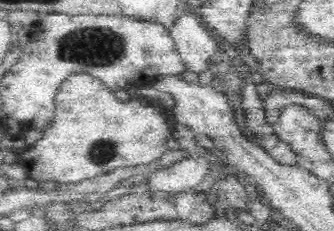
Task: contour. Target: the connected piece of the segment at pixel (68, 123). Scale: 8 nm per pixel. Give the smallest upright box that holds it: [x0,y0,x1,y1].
[17,73,176,184]

